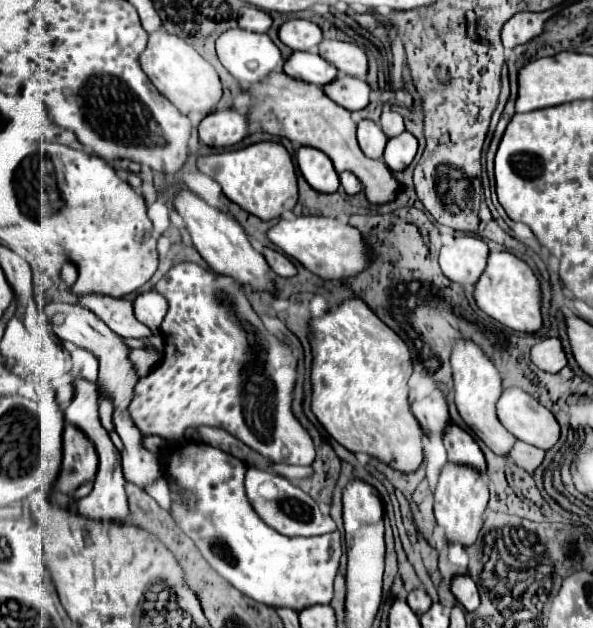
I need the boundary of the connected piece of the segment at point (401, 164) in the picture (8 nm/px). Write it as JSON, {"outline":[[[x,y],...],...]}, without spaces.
{"outline":[[[402,132],[388,140],[384,150],[384,160],[390,170],[404,170],[418,152],[418,140],[410,132]]]}

